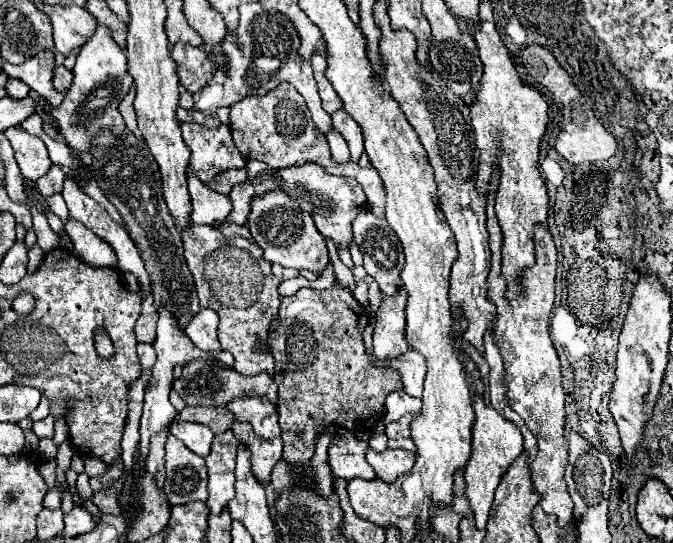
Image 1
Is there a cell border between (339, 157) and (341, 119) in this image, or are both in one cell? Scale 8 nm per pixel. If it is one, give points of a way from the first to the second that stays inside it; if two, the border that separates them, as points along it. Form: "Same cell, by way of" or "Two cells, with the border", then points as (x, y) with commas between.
Two cells, with the border (334, 129), (337, 132), (339, 132), (341, 136), (343, 136), (345, 142), (347, 143), (349, 151), (349, 160)

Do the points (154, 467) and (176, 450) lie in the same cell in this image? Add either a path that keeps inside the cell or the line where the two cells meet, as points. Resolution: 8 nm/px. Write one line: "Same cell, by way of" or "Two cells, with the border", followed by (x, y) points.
Two cells, with the border (161, 488), (163, 487), (163, 484), (166, 480), (166, 452), (164, 449), (164, 445), (167, 441), (168, 433)

